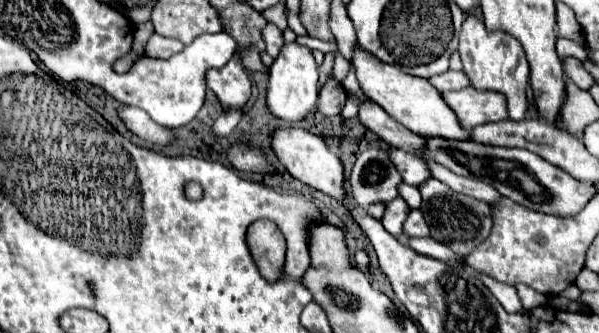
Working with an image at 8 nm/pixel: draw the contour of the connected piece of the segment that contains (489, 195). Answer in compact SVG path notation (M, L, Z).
M427 162L427 168L429 168L429 172L431 172L433 178L441 180L449 188L453 188L455 192L473 196L473 198L477 198L481 202L487 202L487 204L493 204L493 202L497 202L501 198L501 194L493 186L489 186L489 184L481 182L481 180L473 180L473 178L459 176L459 174L451 172L449 168L437 164L437 162Z

